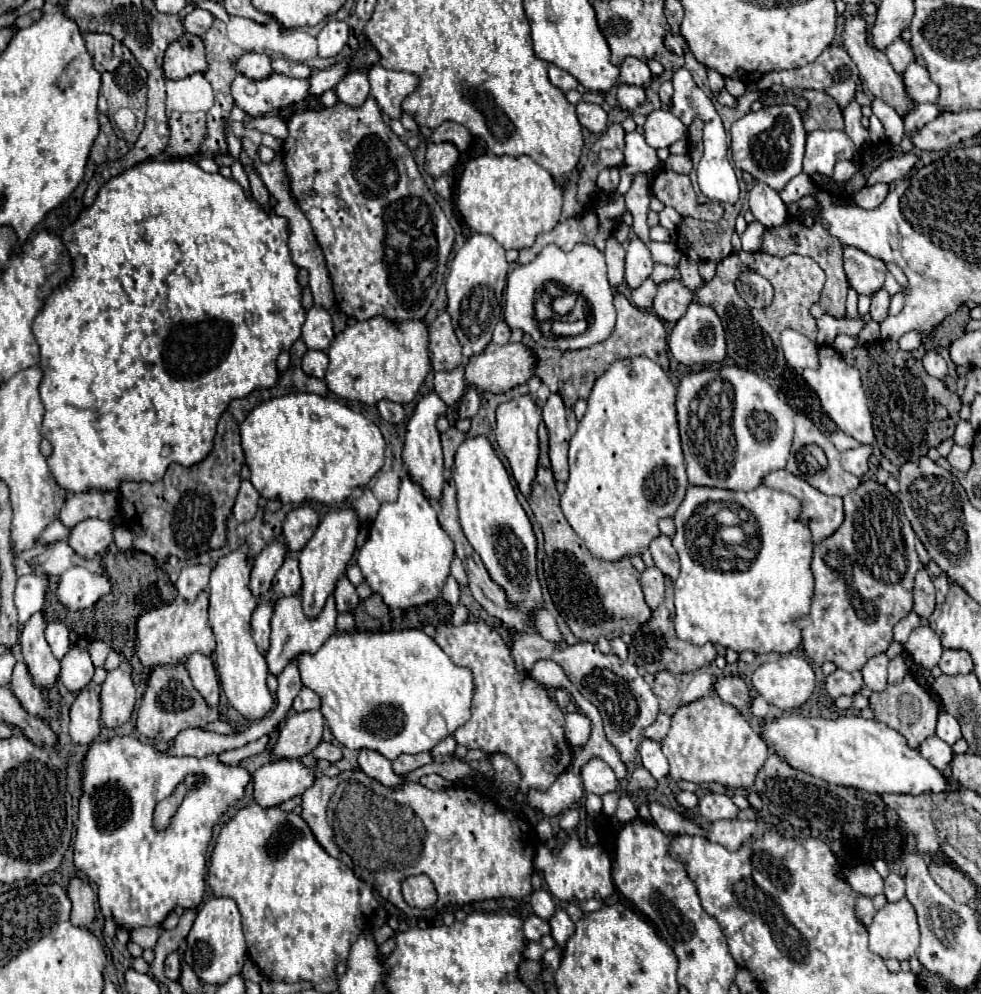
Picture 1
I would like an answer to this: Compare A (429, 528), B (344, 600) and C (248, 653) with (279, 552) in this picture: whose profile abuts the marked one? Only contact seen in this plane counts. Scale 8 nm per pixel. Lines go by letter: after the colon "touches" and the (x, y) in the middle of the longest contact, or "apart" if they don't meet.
A: apart
B: apart
C: touches (249, 581)

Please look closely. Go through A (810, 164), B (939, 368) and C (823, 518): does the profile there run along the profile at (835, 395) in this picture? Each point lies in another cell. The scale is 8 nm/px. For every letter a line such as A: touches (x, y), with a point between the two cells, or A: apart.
A: apart
B: apart
C: apart

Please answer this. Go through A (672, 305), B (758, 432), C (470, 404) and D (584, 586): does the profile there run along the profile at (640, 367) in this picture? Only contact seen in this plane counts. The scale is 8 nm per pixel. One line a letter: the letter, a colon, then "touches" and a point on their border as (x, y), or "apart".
A: apart
B: touches (680, 437)
C: apart
D: touches (581, 538)

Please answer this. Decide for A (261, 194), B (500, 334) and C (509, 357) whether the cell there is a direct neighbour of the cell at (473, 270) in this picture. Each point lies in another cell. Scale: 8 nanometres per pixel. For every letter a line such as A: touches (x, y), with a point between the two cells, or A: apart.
A: apart
B: touches (493, 329)
C: touches (480, 352)

